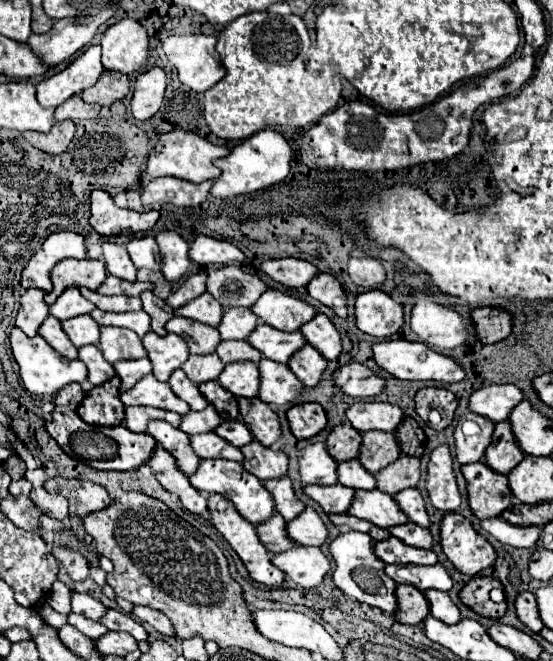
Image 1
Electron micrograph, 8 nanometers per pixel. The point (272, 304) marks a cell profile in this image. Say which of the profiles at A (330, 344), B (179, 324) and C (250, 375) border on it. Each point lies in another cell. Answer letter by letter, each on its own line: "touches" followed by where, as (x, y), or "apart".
A: touches (308, 322)
B: apart
C: apart

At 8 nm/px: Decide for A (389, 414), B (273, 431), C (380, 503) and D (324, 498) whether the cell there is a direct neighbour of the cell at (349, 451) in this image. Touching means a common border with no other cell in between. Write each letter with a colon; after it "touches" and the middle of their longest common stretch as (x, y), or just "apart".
A: touches (354, 428)
B: apart
C: apart
D: apart

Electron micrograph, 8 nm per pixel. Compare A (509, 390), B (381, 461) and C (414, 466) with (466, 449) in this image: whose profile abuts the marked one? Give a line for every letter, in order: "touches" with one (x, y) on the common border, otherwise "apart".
A: touches (483, 415)
B: apart
C: apart

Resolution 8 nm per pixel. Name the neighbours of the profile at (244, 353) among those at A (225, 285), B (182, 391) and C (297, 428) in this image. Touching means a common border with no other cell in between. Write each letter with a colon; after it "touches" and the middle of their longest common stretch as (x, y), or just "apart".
A: apart
B: apart
C: apart

